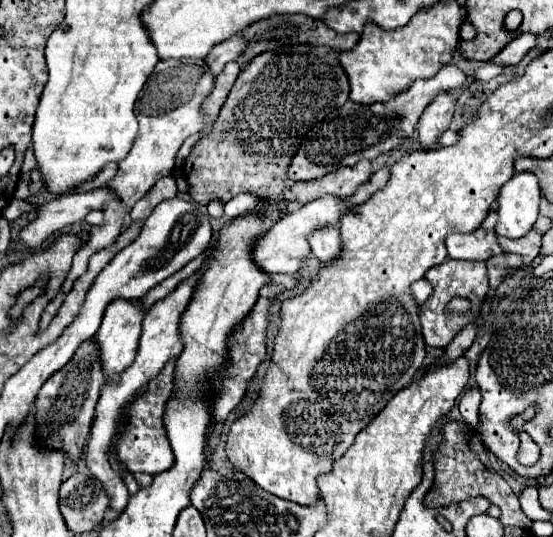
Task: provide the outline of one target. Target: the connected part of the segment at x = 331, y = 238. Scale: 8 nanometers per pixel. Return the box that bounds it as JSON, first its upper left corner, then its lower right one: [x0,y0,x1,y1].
[310,226,344,264]

